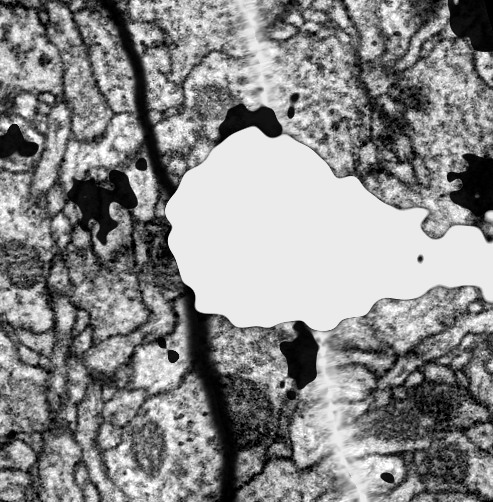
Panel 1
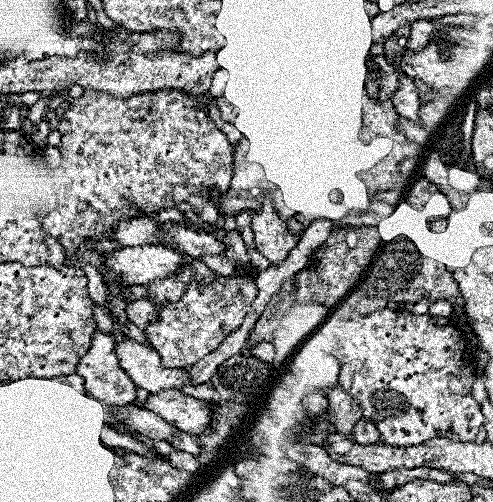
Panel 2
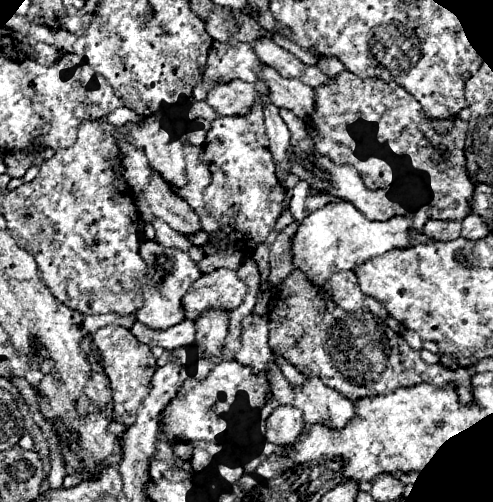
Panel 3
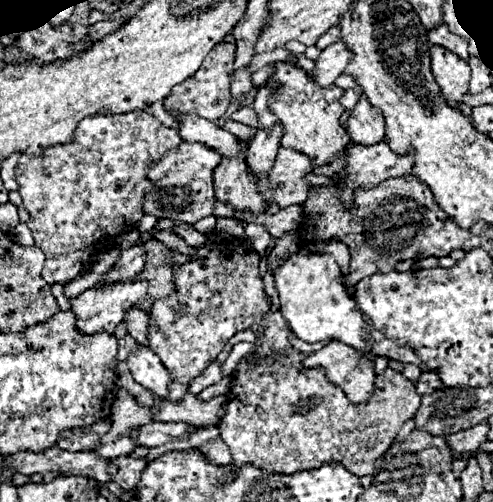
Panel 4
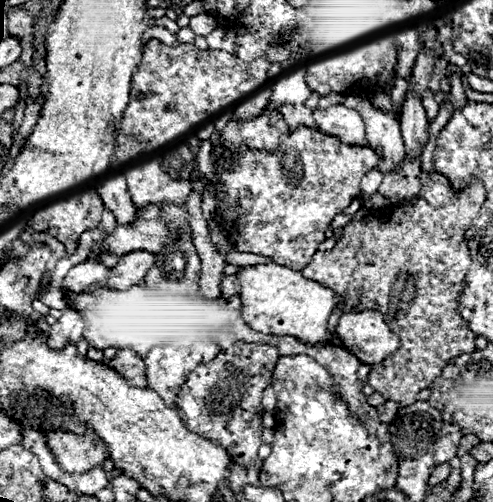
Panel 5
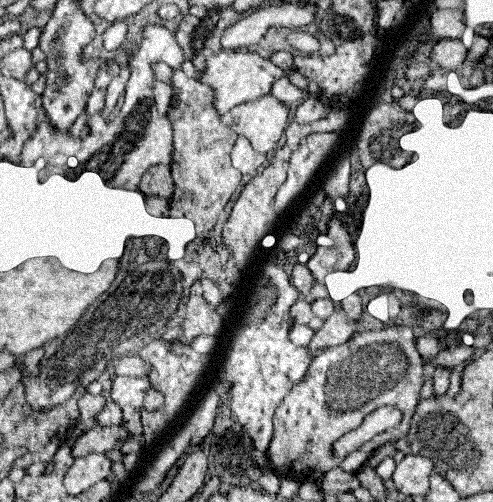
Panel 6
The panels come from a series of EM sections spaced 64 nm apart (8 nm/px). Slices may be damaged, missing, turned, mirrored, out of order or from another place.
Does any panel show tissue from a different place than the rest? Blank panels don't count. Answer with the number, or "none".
6

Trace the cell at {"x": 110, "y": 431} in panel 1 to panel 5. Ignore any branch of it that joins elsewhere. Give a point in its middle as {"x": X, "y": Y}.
{"x": 386, "y": 412}

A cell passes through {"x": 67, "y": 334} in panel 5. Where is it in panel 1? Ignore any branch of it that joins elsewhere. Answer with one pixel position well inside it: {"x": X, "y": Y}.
{"x": 434, "y": 375}

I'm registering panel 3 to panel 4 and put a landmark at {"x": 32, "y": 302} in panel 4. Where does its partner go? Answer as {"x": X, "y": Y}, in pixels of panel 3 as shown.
{"x": 86, "y": 98}

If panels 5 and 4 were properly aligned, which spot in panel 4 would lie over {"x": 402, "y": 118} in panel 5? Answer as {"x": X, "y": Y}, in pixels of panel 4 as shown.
{"x": 138, "y": 423}

